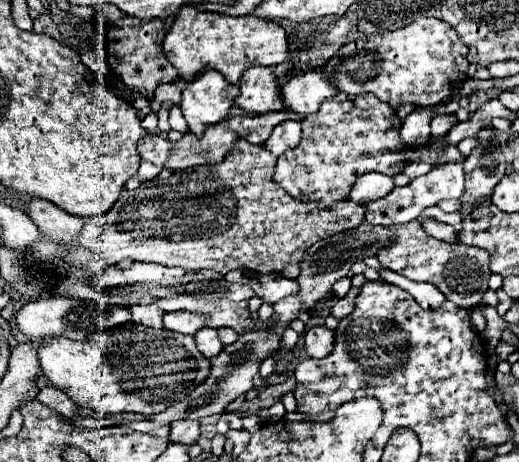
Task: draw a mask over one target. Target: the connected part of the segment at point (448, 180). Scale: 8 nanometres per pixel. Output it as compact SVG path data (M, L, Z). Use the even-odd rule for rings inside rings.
M461 163L435 165L433 171L429 171L423 177L413 179L407 187L395 187L387 197L369 203L365 221L371 223L371 225L383 225L383 227L415 221L425 207L431 207L431 205L435 205L443 199L459 199L459 195L463 193L463 181L465 181L465 175L463 175L463 165Z

